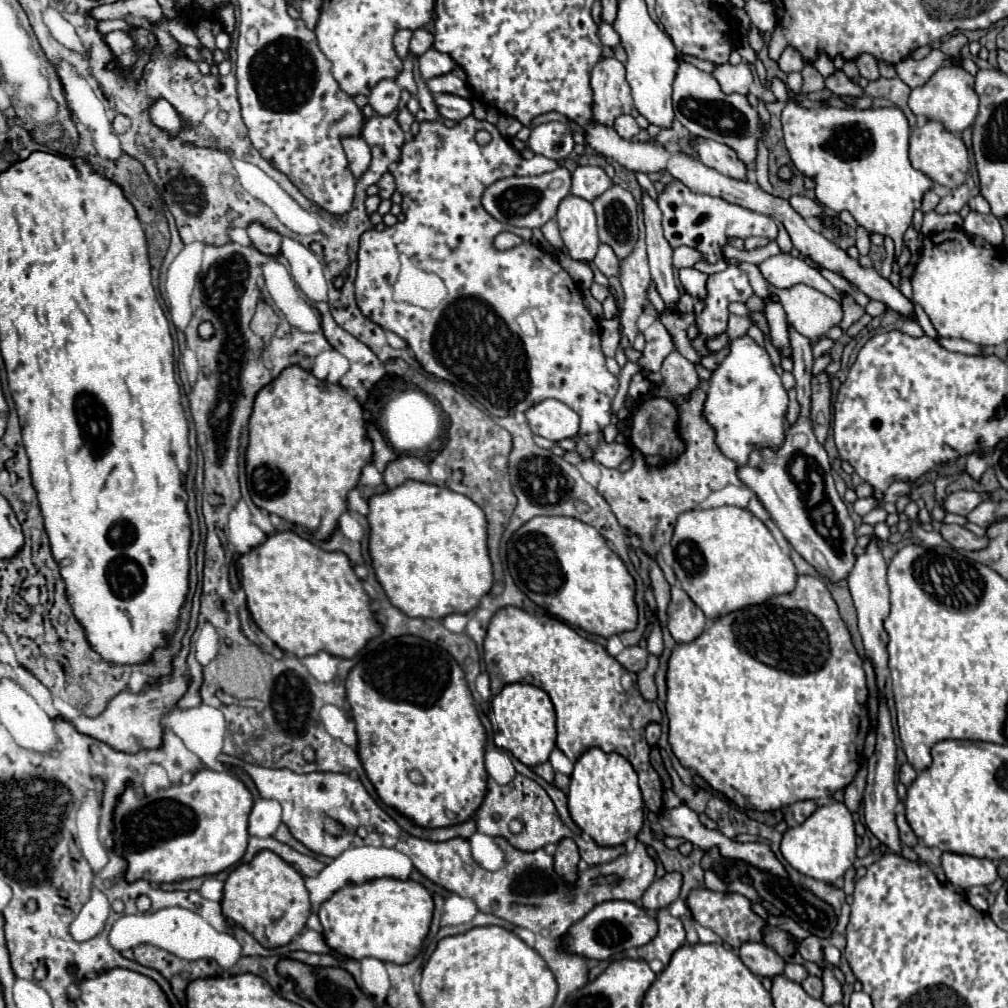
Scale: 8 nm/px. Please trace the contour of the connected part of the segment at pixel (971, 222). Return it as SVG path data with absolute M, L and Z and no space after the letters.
M970 212L964 222L962 228L966 234L970 236L980 236L986 242L990 242L992 246L1002 244L1002 226L1000 220L994 214L980 214L980 212Z

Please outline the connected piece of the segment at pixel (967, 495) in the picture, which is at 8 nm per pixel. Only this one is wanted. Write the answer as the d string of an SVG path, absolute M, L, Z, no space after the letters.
M954 492L944 500L944 506L952 514L968 516L984 500L988 500L986 492Z

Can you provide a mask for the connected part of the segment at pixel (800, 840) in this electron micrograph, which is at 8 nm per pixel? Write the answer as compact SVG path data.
M842 802L820 806L804 824L786 830L780 850L788 864L798 872L822 882L836 882L856 860L854 818Z

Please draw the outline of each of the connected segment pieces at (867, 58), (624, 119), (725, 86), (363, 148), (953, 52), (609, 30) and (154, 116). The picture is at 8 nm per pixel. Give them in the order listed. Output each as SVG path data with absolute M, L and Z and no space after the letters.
M860 54L856 60L856 66L860 70L860 76L864 76L866 80L878 80L880 72L878 72L878 62L872 54Z
M618 116L618 118L614 120L614 130L616 130L624 140L632 140L632 138L640 132L640 128L638 128L638 124L636 124L636 120L634 120L632 116Z
M740 62L736 66L732 64L718 64L712 76L718 80L724 94L748 94L752 86L752 72L746 62Z
M344 138L342 140L344 152L350 162L350 170L356 178L360 178L370 166L370 148L362 138Z
M956 34L956 36L948 38L948 40L944 40L940 50L942 50L946 56L958 56L958 54L960 54L960 48L962 48L964 44L968 44L966 36L964 36L964 34Z
M602 24L600 26L600 40L602 40L604 46L610 46L610 48L616 48L620 44L618 32L610 24Z
M156 98L150 108L148 108L148 114L150 114L150 120L156 128L168 132L172 138L178 136L184 128L184 120L182 116L178 114L178 110L164 98Z

